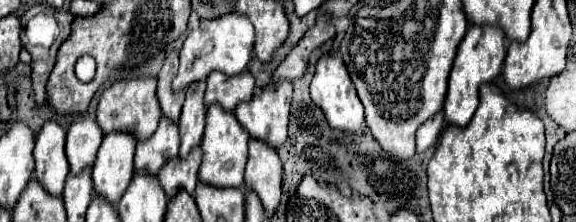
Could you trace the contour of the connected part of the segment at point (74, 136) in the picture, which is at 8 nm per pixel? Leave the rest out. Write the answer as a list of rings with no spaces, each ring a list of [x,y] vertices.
[[[80,118],[70,124],[66,136],[66,156],[72,174],[78,174],[82,168],[94,164],[102,138],[104,132],[94,118]]]

